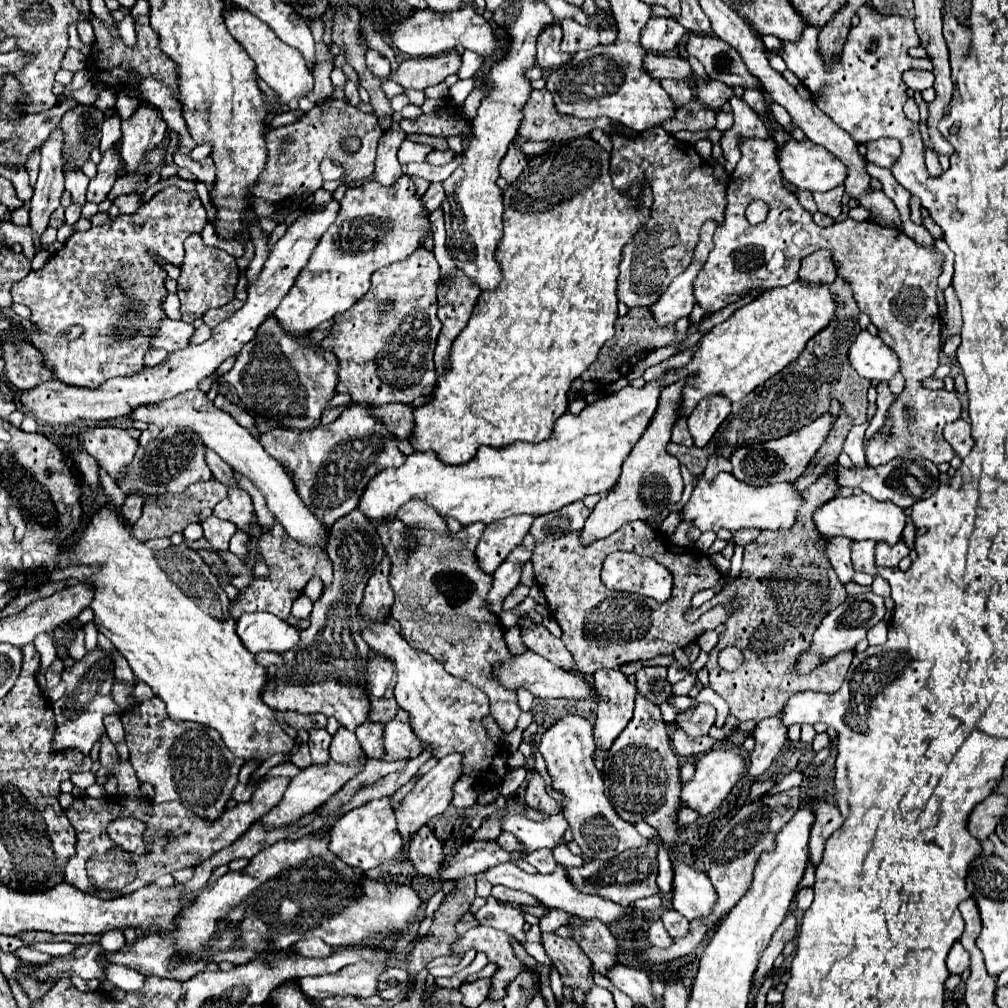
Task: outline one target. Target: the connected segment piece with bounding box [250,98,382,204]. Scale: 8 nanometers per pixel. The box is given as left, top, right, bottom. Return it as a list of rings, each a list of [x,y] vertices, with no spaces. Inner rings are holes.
[[[336,98],[318,102],[310,112],[306,112],[294,124],[274,128],[268,132],[266,136],[268,160],[266,160],[264,170],[258,176],[258,182],[250,188],[250,192],[274,204],[284,202],[286,198],[292,198],[302,192],[314,194],[324,184],[318,170],[324,158],[340,162],[340,166],[345,170],[341,177],[342,184],[364,180],[374,172],[374,156],[376,156],[376,146],[378,146],[380,136],[382,136],[382,128],[378,126],[378,118],[374,112],[362,112],[360,108],[354,108],[346,104],[344,100],[336,100]],[[346,136],[358,136],[362,140],[362,148],[356,154],[348,154],[342,150],[340,140]],[[284,138],[292,138],[292,144],[284,146],[282,142]]]

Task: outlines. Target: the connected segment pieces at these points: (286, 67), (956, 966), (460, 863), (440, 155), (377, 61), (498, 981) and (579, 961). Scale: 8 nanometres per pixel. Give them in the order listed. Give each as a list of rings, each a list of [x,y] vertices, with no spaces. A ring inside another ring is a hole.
[[[232,6],[230,10],[224,10],[224,22],[234,36],[234,40],[248,52],[248,56],[256,64],[256,74],[278,94],[282,102],[290,102],[292,98],[308,96],[314,88],[312,74],[306,72],[306,64],[302,60],[302,54],[296,48],[290,48],[288,44],[282,44],[262,20],[258,20],[254,14],[246,12],[246,8]]]
[[[954,944],[948,952],[948,958],[946,958],[946,966],[952,974],[962,974],[968,966],[970,966],[970,956],[968,952],[962,948],[962,944]]]
[[[470,840],[470,842],[462,844],[452,858],[442,862],[438,874],[428,874],[422,878],[426,880],[428,886],[434,886],[434,884],[440,884],[446,880],[456,882],[466,876],[476,876],[476,874],[484,872],[486,868],[492,868],[494,864],[500,864],[500,862],[512,862],[528,874],[538,872],[526,860],[512,858],[510,852],[502,850],[496,840]]]
[[[450,148],[448,150],[432,150],[430,154],[428,154],[428,158],[426,158],[426,162],[428,164],[436,164],[436,166],[442,166],[442,164],[448,164],[450,160],[454,160],[458,154],[456,152],[452,152]]]
[[[368,50],[366,52],[366,64],[368,64],[368,68],[370,68],[370,72],[374,74],[374,76],[378,76],[378,78],[388,78],[388,74],[390,74],[390,62],[388,62],[388,58],[384,58],[380,52],[376,52],[376,50]]]
[[[476,926],[464,934],[458,934],[454,944],[452,944],[452,954],[458,954],[460,958],[468,952],[484,952],[488,956],[488,962],[494,962],[498,970],[492,976],[492,986],[490,986],[490,1000],[502,1000],[506,996],[508,984],[522,972],[534,972],[538,976],[538,970],[532,966],[522,964],[510,944],[510,936],[502,930],[488,928],[488,926]]]
[[[542,934],[542,942],[546,948],[546,954],[550,956],[554,968],[560,972],[562,982],[568,986],[580,986],[584,992],[594,986],[592,976],[590,976],[590,960],[586,960],[586,954],[570,940],[560,938],[556,934]]]

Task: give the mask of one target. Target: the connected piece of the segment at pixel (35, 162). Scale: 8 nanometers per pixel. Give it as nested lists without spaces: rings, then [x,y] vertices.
[[[43,145],[37,147],[32,153],[30,159],[26,163],[26,167],[29,174],[30,185],[34,185],[38,178],[39,167],[41,162],[40,149]]]

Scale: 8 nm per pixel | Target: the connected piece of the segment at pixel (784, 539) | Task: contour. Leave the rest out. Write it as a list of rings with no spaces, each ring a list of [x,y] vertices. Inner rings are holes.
[[[822,474],[812,486],[802,492],[802,506],[798,508],[796,522],[790,530],[766,532],[762,530],[754,544],[744,548],[744,562],[740,576],[716,594],[712,600],[702,604],[700,608],[690,608],[686,612],[688,622],[696,622],[706,610],[716,604],[730,604],[734,598],[742,602],[742,606],[728,614],[724,622],[724,632],[720,634],[720,644],[712,648],[708,654],[710,660],[706,668],[710,672],[708,686],[720,694],[732,710],[732,716],[740,722],[754,720],[756,724],[764,718],[778,716],[790,696],[800,690],[816,690],[816,692],[834,692],[842,686],[842,680],[852,662],[852,652],[836,656],[822,664],[822,668],[814,668],[814,672],[806,676],[790,676],[790,668],[794,668],[794,660],[810,646],[814,628],[822,622],[826,612],[834,610],[842,600],[846,600],[846,590],[840,584],[838,576],[834,576],[830,564],[822,560],[822,540],[824,536],[814,528],[812,512],[820,508],[826,500],[832,500],[838,492],[838,484],[834,482],[834,474]],[[790,552],[794,558],[786,560],[784,554]],[[726,646],[736,646],[744,654],[744,662],[734,672],[726,672],[718,666],[718,652]]]

